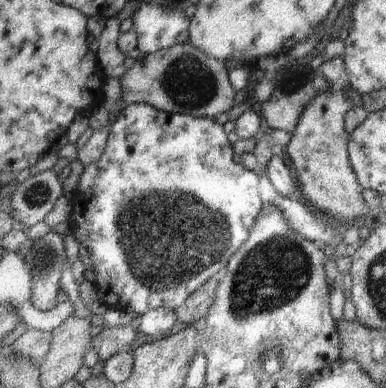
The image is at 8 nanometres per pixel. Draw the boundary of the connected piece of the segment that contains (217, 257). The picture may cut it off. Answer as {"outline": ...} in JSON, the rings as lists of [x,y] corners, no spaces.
{"outline":[[[148,103],[131,104],[113,122],[104,156],[96,164],[85,166],[76,190],[80,194],[84,194],[80,198],[84,202],[84,207],[82,212],[76,213],[78,216],[76,228],[71,230],[71,233],[80,243],[83,252],[82,261],[87,266],[88,279],[102,288],[103,299],[108,303],[108,307],[142,314],[142,316],[160,309],[170,310],[174,313],[206,280],[212,279],[212,276],[216,276],[222,268],[226,268],[232,254],[248,240],[249,231],[254,228],[264,203],[260,199],[259,178],[259,175],[244,168],[235,158],[223,126],[218,124],[214,118],[169,113]]]}

